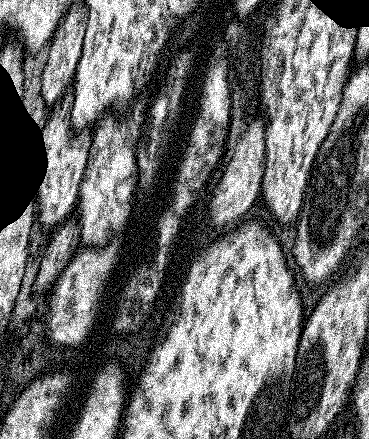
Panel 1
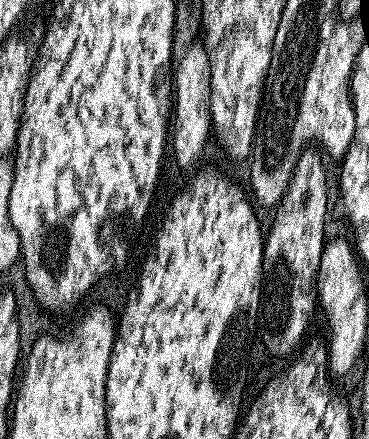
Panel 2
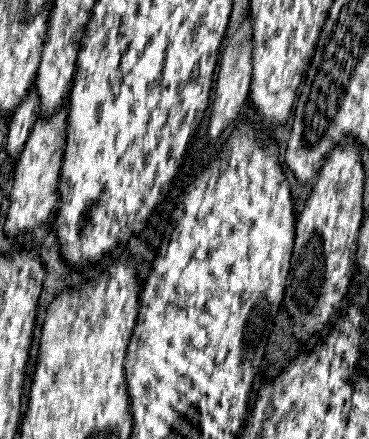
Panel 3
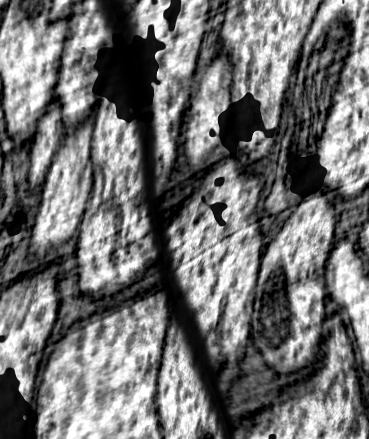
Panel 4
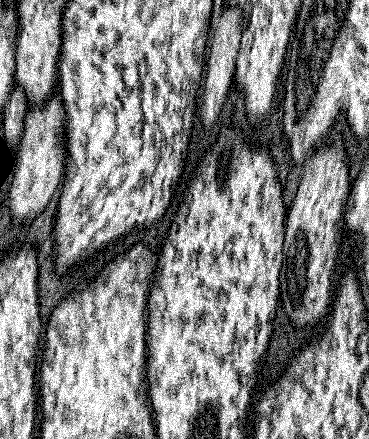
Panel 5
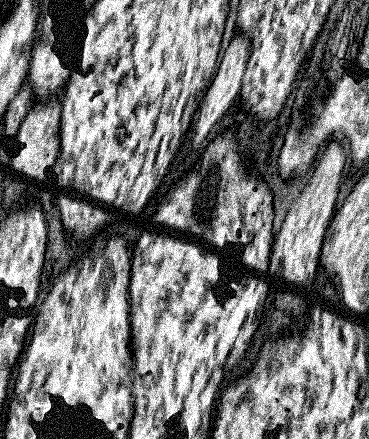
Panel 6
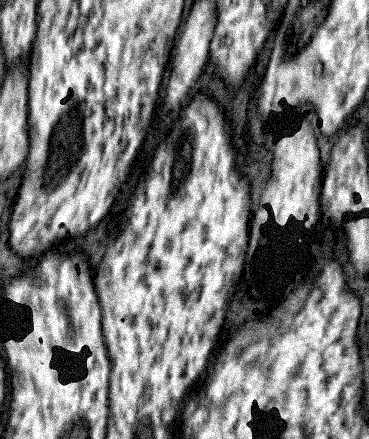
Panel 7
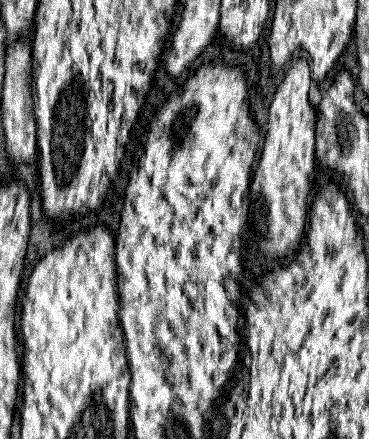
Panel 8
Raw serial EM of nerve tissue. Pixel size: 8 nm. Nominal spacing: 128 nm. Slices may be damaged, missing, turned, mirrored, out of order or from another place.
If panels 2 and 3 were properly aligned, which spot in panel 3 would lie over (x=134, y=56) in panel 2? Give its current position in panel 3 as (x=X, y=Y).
(x=192, y=47)

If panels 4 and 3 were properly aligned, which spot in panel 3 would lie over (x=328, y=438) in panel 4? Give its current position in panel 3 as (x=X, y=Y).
(x=333, y=383)

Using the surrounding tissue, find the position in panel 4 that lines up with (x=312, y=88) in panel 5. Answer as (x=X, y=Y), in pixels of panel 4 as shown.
(x=307, y=123)

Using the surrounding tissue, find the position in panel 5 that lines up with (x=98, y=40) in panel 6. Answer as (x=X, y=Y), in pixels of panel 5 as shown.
(x=74, y=17)

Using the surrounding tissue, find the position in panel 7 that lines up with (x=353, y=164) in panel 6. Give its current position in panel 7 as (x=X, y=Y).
(x=333, y=147)

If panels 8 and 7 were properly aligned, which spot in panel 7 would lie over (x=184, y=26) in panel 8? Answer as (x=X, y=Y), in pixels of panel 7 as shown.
(x=175, y=41)

